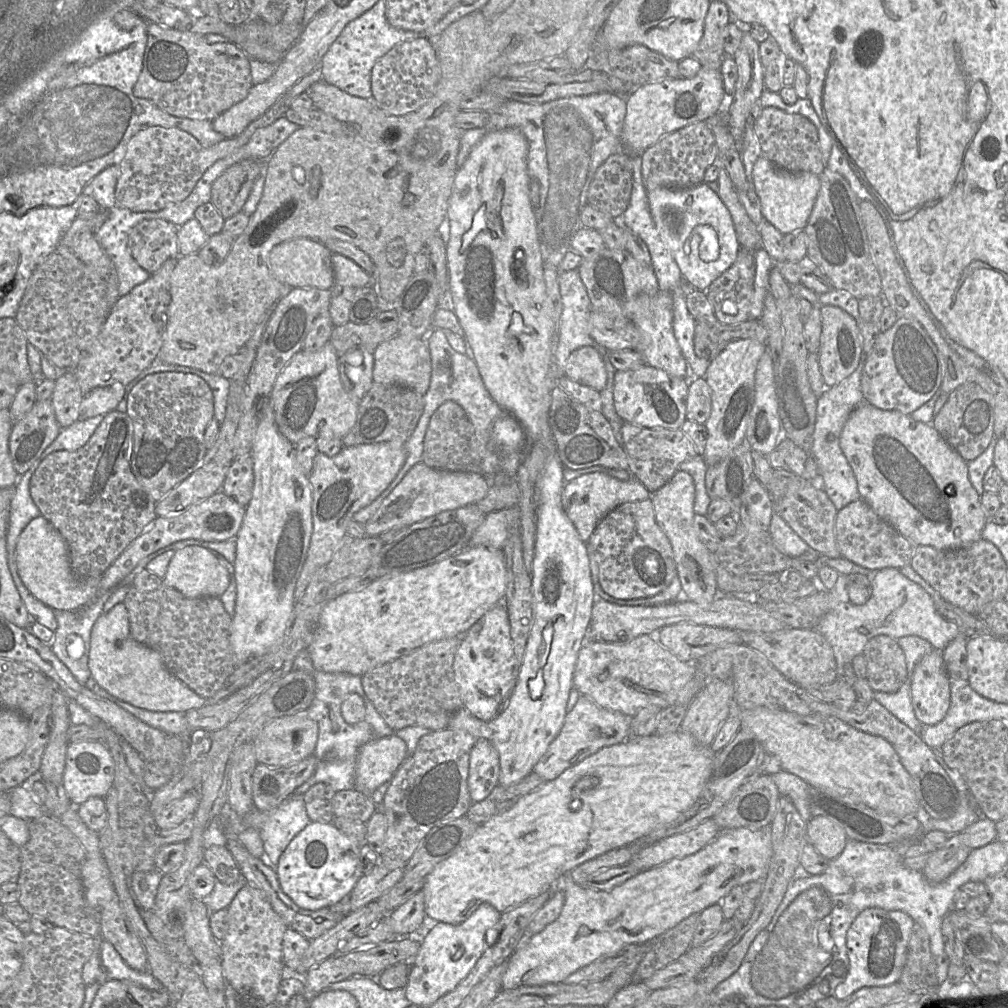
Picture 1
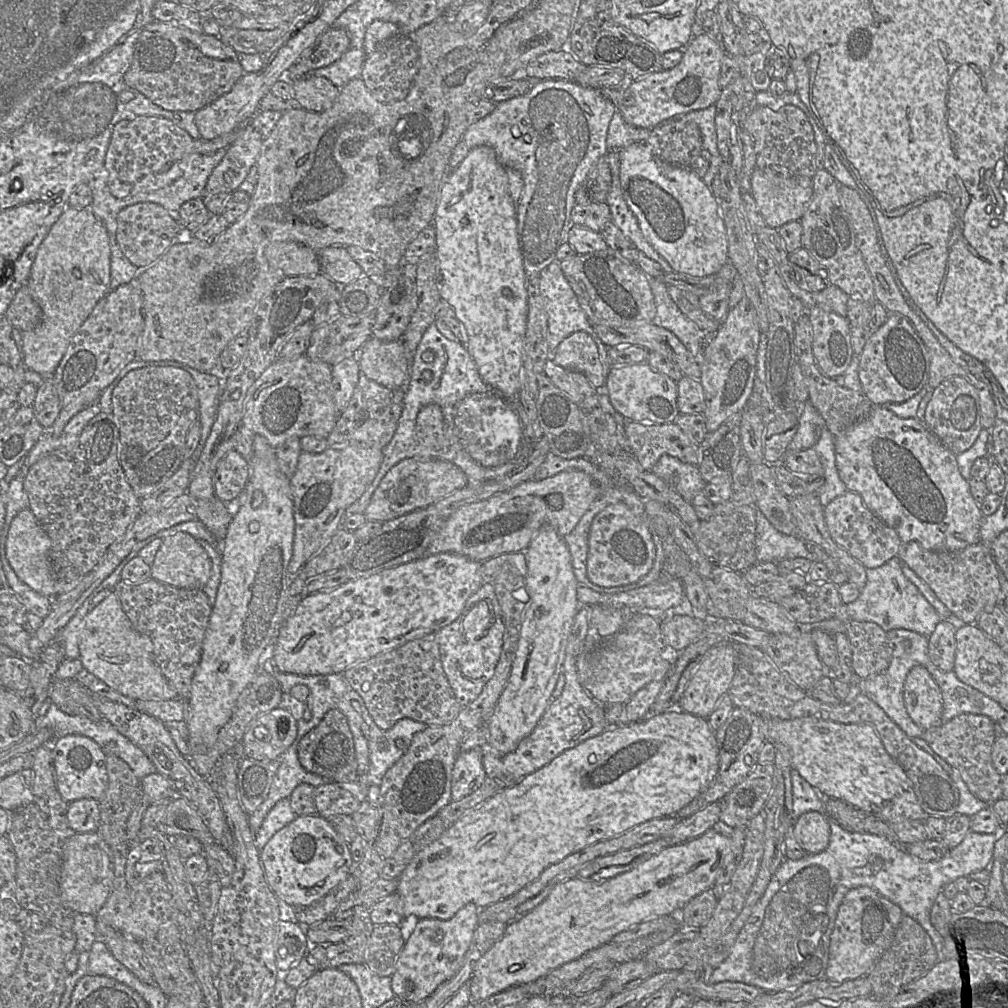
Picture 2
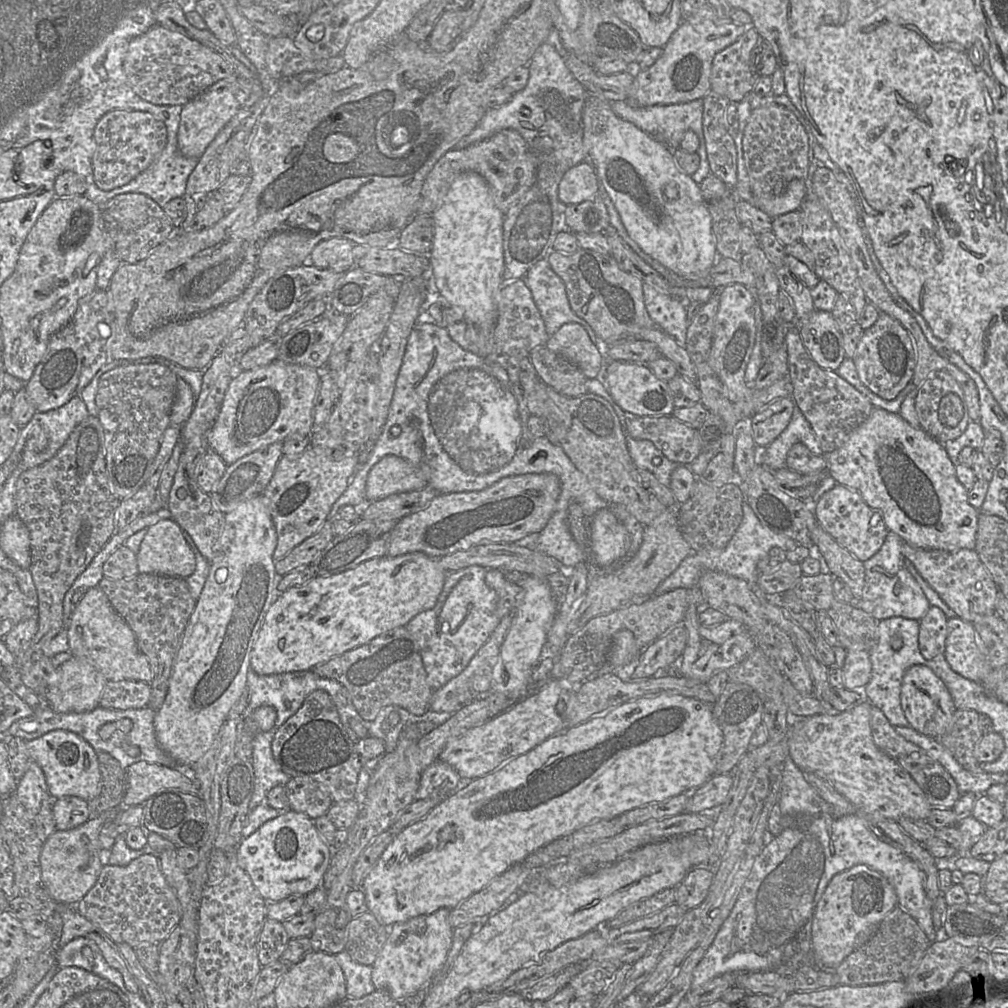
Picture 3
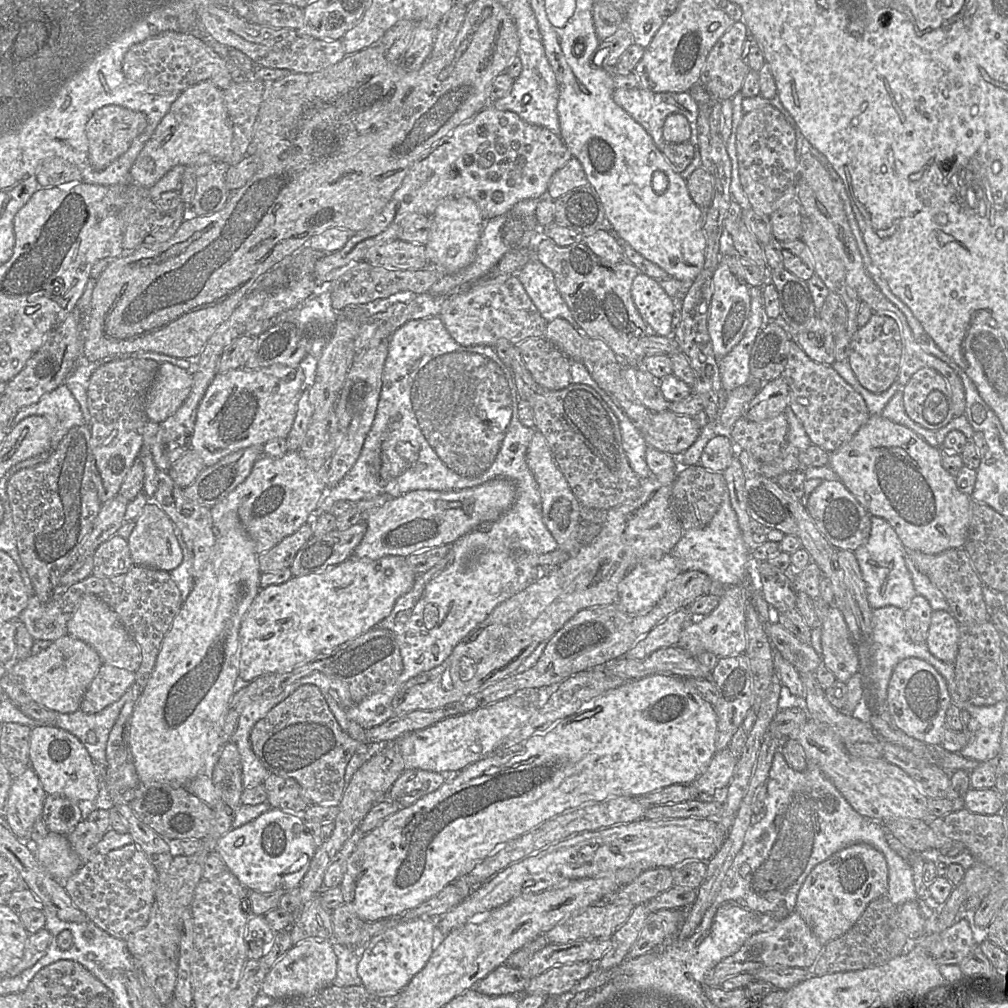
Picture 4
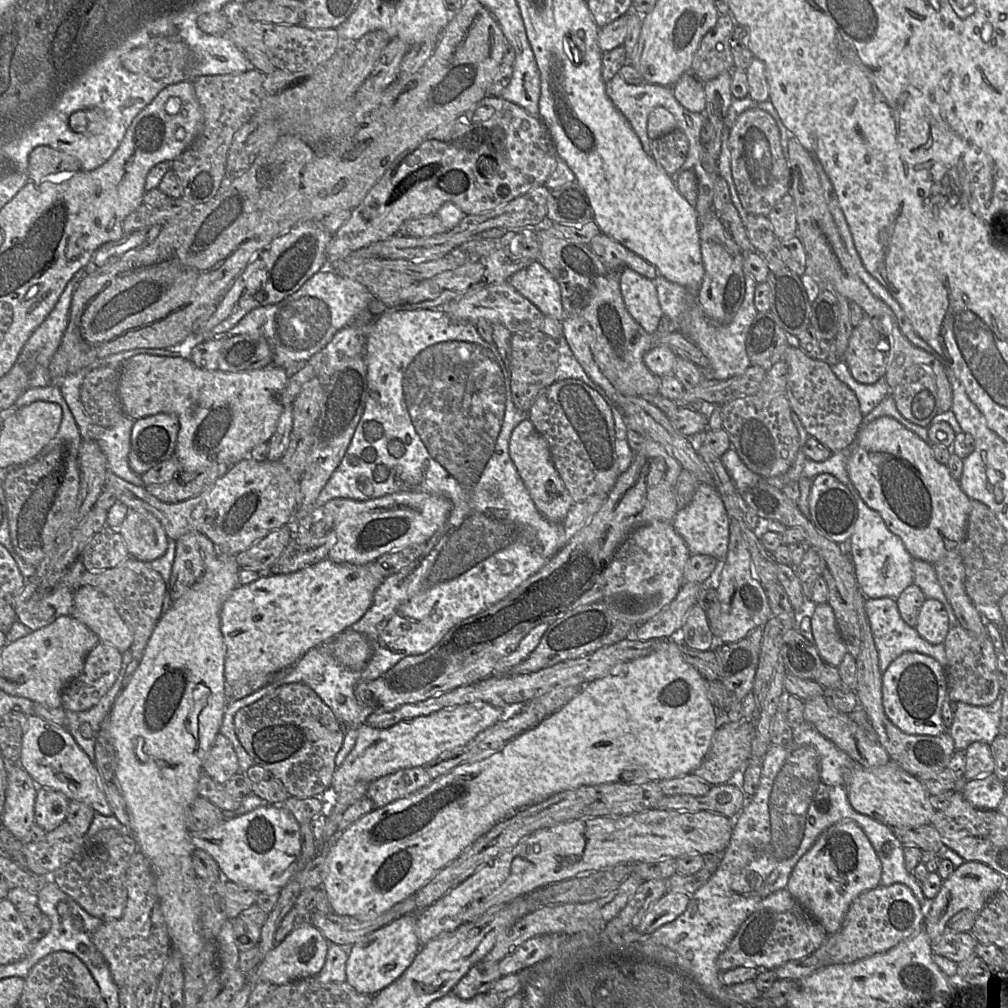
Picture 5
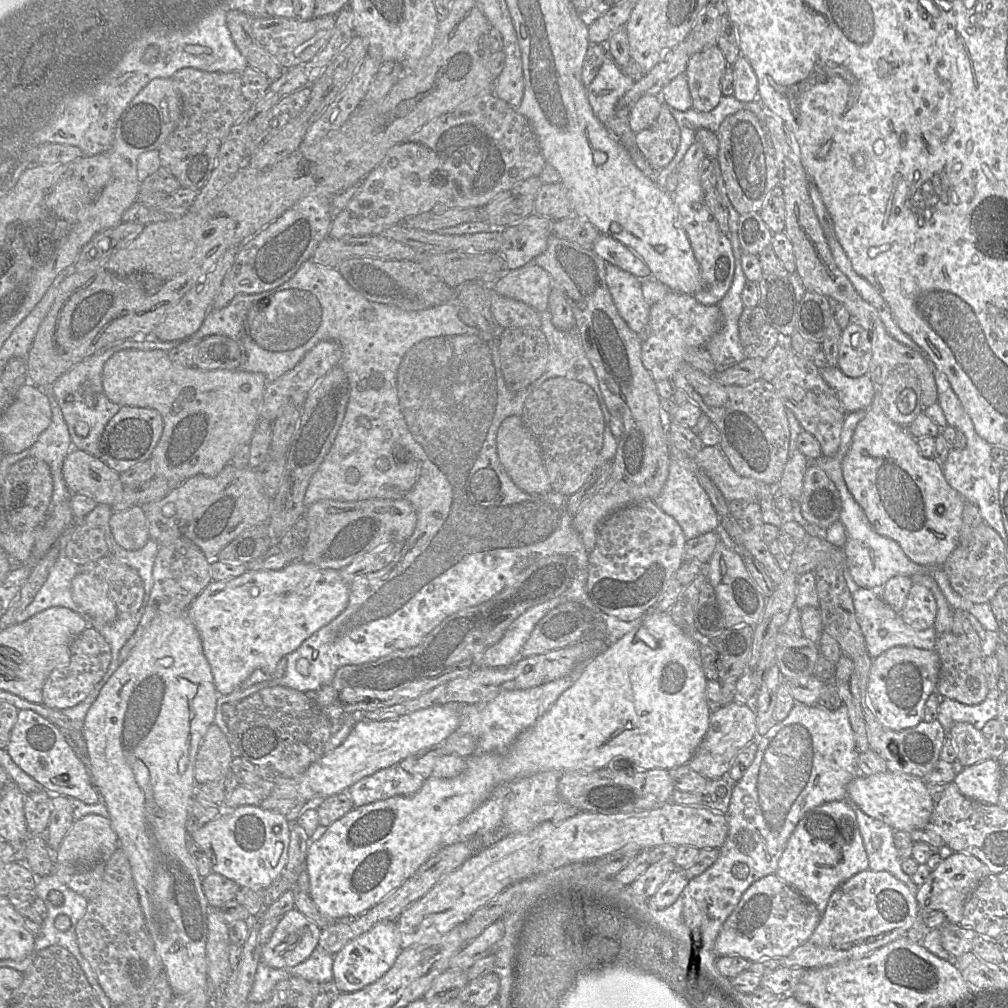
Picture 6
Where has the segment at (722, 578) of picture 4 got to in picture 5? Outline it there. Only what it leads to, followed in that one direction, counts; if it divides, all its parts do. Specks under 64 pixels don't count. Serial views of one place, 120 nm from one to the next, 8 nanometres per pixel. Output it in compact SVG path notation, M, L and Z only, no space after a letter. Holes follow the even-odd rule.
M700 483L691 502L677 511L671 523L683 538L691 555L710 555L718 561L726 557L729 543L729 518L714 485Z

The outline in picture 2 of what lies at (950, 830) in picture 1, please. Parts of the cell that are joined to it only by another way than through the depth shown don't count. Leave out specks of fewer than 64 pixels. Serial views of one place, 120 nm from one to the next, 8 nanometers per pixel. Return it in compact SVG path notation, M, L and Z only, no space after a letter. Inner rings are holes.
M913 737L911 739L916 745L929 753L954 781L959 791L959 804L956 809L957 814L964 814L972 817L977 812L988 806L987 803L979 800L970 792L959 771L939 756L922 737Z

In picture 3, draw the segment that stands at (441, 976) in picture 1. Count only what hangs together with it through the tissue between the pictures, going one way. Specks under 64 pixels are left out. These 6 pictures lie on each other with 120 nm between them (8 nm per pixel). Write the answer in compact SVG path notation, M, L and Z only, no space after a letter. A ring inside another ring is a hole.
M442 908L432 914L413 917L389 927L388 938L372 965L372 981L377 991L388 993L394 998L404 998L430 986L434 977L444 967L453 943L454 928L449 922L449 908Z

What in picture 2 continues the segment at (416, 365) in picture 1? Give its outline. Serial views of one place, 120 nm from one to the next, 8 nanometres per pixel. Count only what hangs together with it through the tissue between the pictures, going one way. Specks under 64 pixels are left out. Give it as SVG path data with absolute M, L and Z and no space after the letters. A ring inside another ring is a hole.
M371 337L360 349L358 361L361 373L369 380L391 389L405 389L410 379L408 354L399 340L383 341Z

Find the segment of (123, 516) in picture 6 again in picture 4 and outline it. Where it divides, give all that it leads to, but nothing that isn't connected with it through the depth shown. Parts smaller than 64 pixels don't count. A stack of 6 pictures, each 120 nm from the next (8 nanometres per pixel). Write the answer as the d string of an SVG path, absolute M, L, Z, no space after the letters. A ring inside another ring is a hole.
M155 495L147 498L147 503L136 519L127 543L134 565L155 568L169 573L182 563L183 553L175 534L173 522L166 513L156 505L153 497L155 497Z

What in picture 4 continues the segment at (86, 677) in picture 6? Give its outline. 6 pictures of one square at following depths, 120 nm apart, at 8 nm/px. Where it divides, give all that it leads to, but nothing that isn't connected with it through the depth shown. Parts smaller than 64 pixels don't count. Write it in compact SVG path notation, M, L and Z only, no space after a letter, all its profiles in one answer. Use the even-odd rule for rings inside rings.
M102 664L88 686L80 710L98 713L119 701L135 682L135 674L118 667Z

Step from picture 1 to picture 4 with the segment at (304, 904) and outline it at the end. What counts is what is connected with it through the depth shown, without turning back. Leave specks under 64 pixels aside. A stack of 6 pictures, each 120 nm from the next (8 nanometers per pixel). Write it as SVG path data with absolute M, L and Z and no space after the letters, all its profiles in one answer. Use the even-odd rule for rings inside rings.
M271 807L255 820L238 828L233 827L223 835L217 842L215 852L221 856L226 869L248 890L260 893L289 891L298 886L305 876L317 848L303 821L303 812L288 812Z

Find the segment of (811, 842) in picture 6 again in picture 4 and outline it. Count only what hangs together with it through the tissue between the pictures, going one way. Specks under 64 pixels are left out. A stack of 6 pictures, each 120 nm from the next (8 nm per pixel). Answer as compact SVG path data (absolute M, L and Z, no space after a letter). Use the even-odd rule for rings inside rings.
M855 843L813 868L798 892L796 911L826 944L846 933L871 901L886 894L887 887L888 867L884 855L870 845Z

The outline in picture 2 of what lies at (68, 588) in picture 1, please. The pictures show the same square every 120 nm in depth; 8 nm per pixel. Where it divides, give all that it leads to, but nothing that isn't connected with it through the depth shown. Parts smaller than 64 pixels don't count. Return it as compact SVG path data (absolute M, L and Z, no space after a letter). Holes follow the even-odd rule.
M30 509L20 511L12 520L5 543L5 555L12 569L26 585L48 597L55 597L55 587L50 570L51 541Z

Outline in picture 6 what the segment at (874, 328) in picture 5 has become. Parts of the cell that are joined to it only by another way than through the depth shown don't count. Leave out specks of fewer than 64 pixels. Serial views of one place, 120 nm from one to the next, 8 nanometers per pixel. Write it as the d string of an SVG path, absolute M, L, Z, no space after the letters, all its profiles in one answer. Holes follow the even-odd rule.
M850 323L841 333L837 367L848 377L866 375L871 360L871 342L867 332Z

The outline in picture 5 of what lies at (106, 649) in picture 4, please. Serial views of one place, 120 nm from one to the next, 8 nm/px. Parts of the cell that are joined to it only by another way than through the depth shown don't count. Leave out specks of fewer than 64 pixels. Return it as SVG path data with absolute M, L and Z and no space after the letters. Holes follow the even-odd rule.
M92 586L74 592L71 615L91 629L99 641L111 644L121 654L133 643L133 635L112 600Z

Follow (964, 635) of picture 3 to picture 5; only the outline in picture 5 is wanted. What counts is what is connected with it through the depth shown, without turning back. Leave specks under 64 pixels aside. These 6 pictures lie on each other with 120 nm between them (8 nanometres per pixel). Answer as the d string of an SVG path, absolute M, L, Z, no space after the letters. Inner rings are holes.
M926 598L915 626L918 634L931 644L943 644L950 630L948 614L936 599Z

